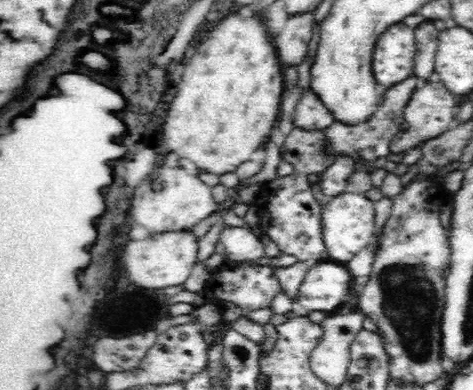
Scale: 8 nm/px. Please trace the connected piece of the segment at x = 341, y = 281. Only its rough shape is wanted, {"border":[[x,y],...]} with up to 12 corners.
{"border":[[318,261],[298,287],[309,312],[334,312],[353,278],[345,264]]}

